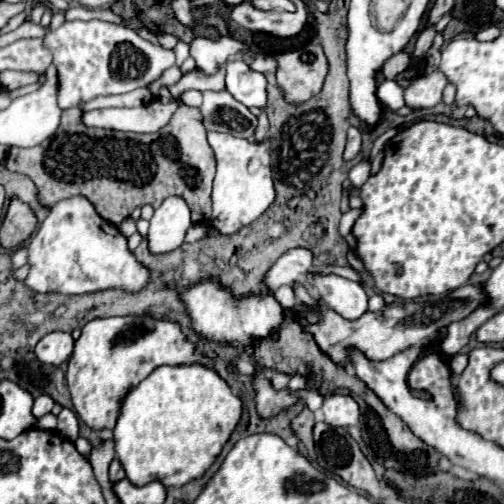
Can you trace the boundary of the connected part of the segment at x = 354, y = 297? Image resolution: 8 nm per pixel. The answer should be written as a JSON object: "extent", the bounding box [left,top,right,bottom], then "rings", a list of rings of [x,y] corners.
{"extent":[306,273,368,319],"rings":[[[306,273],[306,281],[318,291],[320,303],[344,319],[358,319],[368,311],[368,295],[356,281],[348,281],[338,275],[316,273]]]}

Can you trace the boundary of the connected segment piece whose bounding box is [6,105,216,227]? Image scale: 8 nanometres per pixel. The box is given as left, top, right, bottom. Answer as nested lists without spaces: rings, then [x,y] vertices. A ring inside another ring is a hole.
[[[180,105],[166,127],[162,127],[158,133],[148,133],[148,135],[86,127],[82,123],[80,109],[66,109],[66,117],[62,119],[50,143],[42,143],[40,151],[10,151],[6,167],[10,171],[24,173],[34,181],[38,189],[38,201],[42,207],[52,207],[56,201],[72,195],[84,195],[96,207],[98,215],[116,227],[136,207],[150,203],[156,209],[170,195],[178,195],[188,203],[194,223],[208,223],[212,215],[210,191],[212,191],[216,161],[206,141],[206,131],[200,123],[200,111],[188,105]]]

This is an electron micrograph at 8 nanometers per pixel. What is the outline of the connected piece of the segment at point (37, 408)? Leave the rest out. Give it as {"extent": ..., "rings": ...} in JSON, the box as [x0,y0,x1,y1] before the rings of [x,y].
{"extent":[32,395,54,417],"rings":[[[40,395],[40,397],[36,397],[36,401],[34,401],[32,413],[34,413],[34,417],[42,417],[42,415],[50,413],[52,407],[54,407],[54,399],[52,399],[50,395]]]}

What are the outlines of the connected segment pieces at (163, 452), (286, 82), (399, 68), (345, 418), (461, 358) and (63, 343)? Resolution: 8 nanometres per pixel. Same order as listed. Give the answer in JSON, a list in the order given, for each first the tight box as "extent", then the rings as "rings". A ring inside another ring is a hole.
[{"extent":[114,365,242,487],"rings":[[[204,365],[158,367],[144,381],[126,393],[120,403],[120,417],[114,425],[114,449],[132,485],[142,487],[154,479],[166,487],[186,485],[198,479],[220,455],[224,443],[230,439],[242,415],[242,401],[230,391],[228,383]]]},{"extent":[278,47,328,103],"rings":[[[322,47],[288,51],[278,55],[278,85],[290,103],[304,103],[318,95],[328,75],[328,59]]]},{"extent":[380,53,410,79],"rings":[[[396,53],[392,55],[380,69],[380,73],[386,77],[386,79],[394,79],[398,73],[402,73],[404,69],[408,69],[410,65],[410,55],[406,53]]]},{"extent":[322,395,360,427],"rings":[[[328,395],[322,405],[322,417],[330,427],[350,427],[358,425],[360,409],[350,395]]]},{"extent":[450,353,468,375],"rings":[[[458,353],[450,361],[450,369],[454,375],[460,375],[466,369],[466,365],[468,365],[468,353]]]},{"extent":[36,331,74,365],"rings":[[[56,331],[52,335],[46,335],[38,347],[36,347],[36,357],[38,361],[42,363],[48,363],[48,365],[62,365],[70,359],[72,355],[72,349],[74,349],[74,339],[70,333],[62,333],[62,331]]]}]

